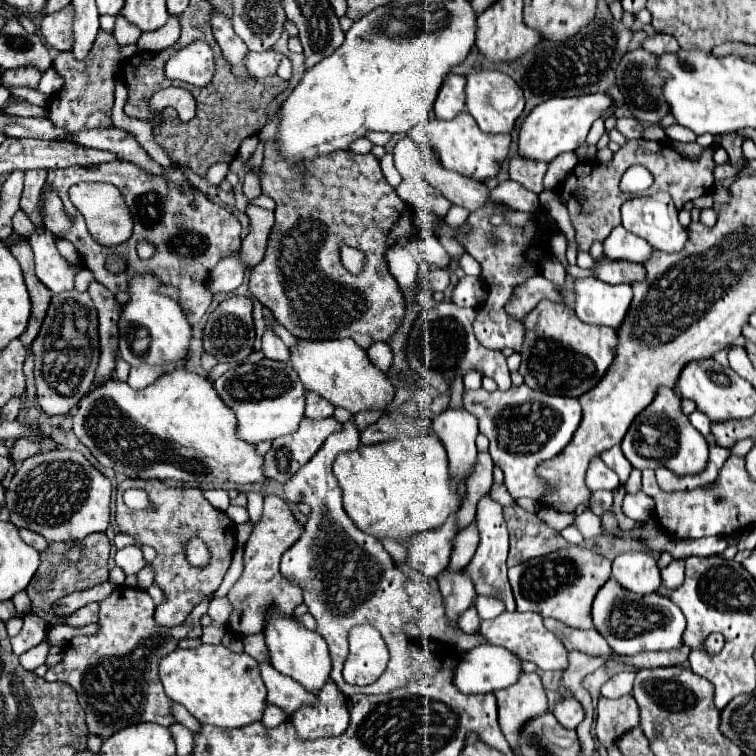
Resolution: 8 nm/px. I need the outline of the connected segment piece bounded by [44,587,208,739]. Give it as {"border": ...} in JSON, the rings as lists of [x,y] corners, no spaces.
{"border":[[[136,587],[114,589],[114,593],[100,603],[100,633],[94,637],[74,637],[66,645],[62,663],[48,669],[44,679],[64,681],[76,691],[78,703],[86,713],[88,731],[102,739],[108,739],[122,727],[144,721],[170,727],[176,719],[172,715],[172,701],[162,691],[158,665],[160,659],[178,647],[178,641],[202,635],[200,617],[206,611],[208,601],[202,601],[182,625],[158,627],[154,621],[154,601],[146,591]]]}

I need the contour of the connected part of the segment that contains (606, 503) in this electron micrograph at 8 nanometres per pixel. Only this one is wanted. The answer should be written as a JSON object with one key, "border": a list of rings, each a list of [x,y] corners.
{"border":[[[596,491],[596,493],[592,493],[590,507],[592,507],[592,513],[604,515],[612,507],[612,491]]]}

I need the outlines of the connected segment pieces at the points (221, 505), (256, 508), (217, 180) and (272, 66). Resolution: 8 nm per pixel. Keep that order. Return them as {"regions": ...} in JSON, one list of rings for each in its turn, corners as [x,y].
{"regions":[[[[204,489],[202,493],[204,493],[204,497],[206,497],[216,509],[220,509],[220,511],[226,511],[226,509],[228,509],[230,499],[228,499],[228,493],[226,493],[226,491],[222,491],[222,489]]],[[[248,493],[248,515],[250,515],[250,519],[248,519],[248,523],[250,525],[256,525],[258,521],[260,521],[260,517],[262,517],[262,495],[260,493]]],[[[214,163],[214,165],[208,169],[206,179],[208,179],[212,185],[220,185],[220,183],[226,179],[228,171],[230,171],[230,163]]],[[[250,51],[246,57],[246,67],[252,79],[266,79],[276,73],[280,61],[282,61],[282,55],[276,51],[262,51],[262,53]]]]}

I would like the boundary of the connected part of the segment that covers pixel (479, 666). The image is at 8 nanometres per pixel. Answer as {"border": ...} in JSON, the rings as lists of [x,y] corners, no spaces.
{"border":[[[480,645],[468,651],[456,667],[454,685],[462,693],[490,693],[510,687],[522,675],[522,661],[504,647]]]}

